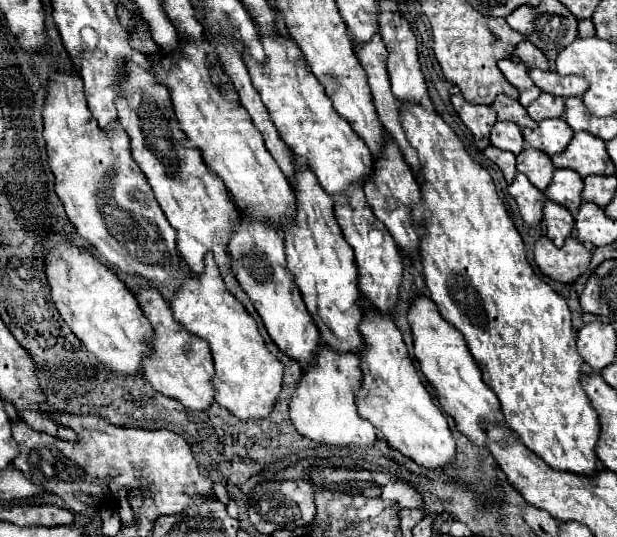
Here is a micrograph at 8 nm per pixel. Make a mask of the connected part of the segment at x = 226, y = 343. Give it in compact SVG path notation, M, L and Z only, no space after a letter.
M213 258L205 260L203 274L189 274L189 278L177 288L169 306L177 322L181 322L191 334L207 340L211 346L215 364L215 400L241 420L265 418L269 410L273 410L273 402L281 392L283 366L267 350L255 318L251 318L245 306L225 290Z

